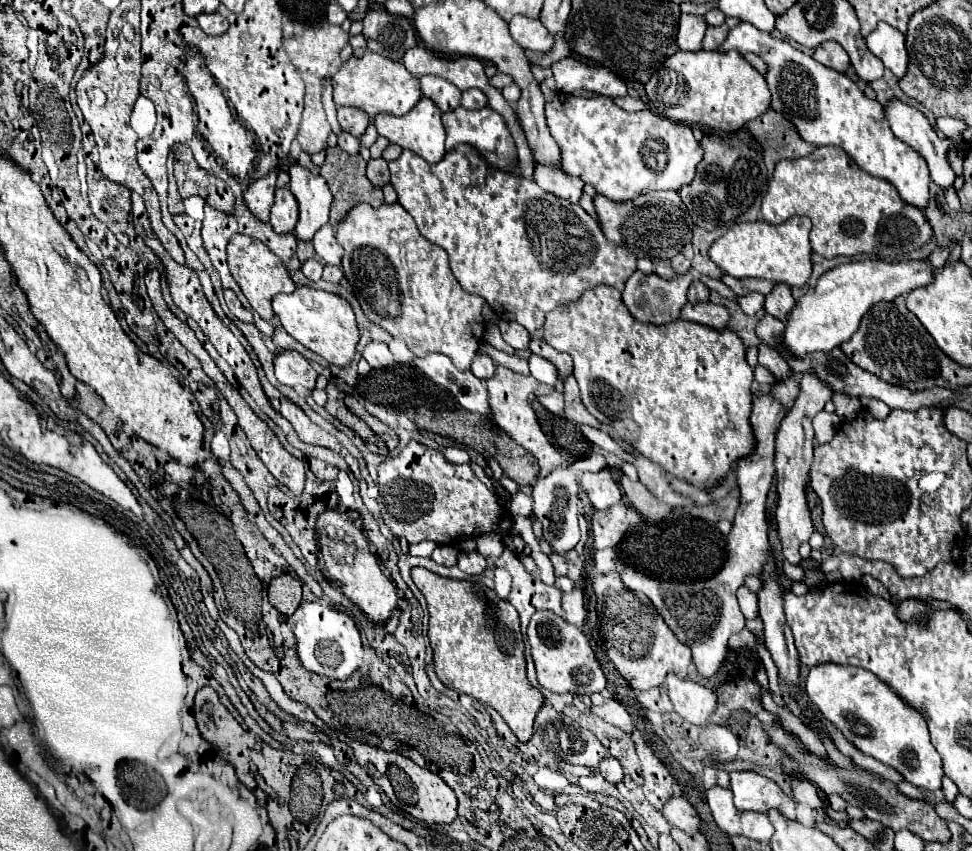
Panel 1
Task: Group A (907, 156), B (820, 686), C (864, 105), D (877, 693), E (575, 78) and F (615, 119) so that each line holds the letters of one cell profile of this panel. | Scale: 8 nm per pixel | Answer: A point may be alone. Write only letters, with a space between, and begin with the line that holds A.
A C
B D
E
F

